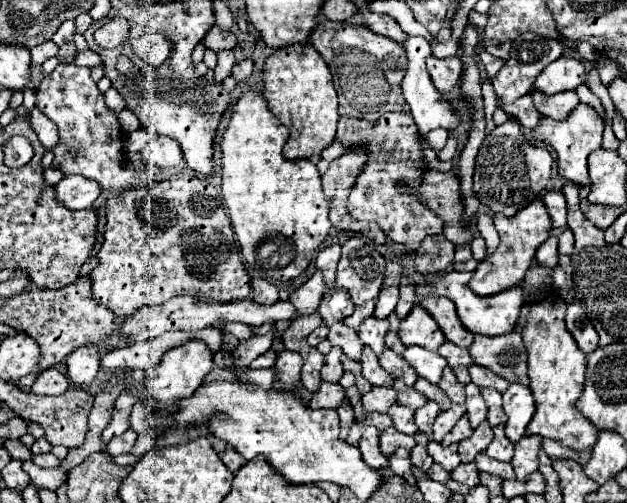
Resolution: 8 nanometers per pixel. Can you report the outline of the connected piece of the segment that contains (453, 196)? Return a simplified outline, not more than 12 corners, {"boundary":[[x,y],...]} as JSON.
{"boundary":[[427,170],[421,202],[443,218],[443,236],[469,244],[461,228],[459,180],[451,172]]}

